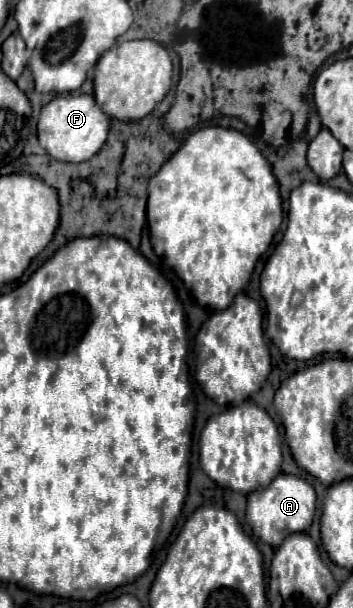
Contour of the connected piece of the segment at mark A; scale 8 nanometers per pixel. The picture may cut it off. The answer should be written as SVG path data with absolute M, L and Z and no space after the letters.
M280 473L266 489L256 489L248 495L246 521L252 527L256 539L272 545L274 549L292 533L302 533L310 529L316 513L316 493L310 483L294 475Z

